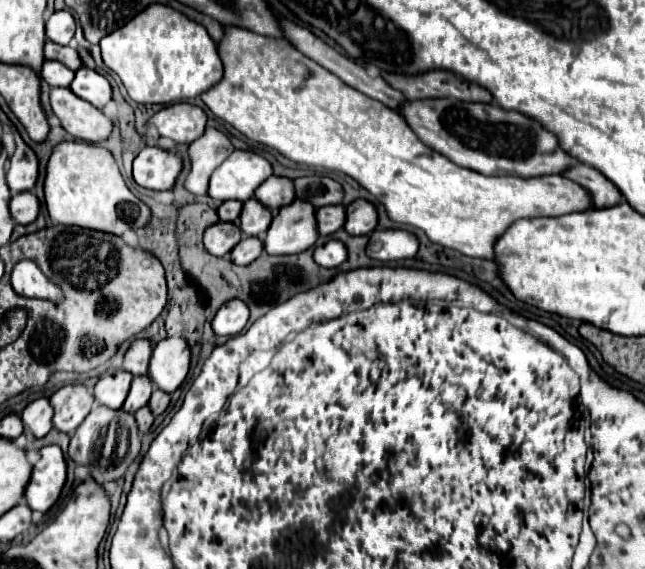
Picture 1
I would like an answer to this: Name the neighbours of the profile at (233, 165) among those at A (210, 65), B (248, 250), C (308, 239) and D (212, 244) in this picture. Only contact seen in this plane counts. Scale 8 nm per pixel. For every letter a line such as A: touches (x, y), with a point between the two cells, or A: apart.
A: apart
B: apart
C: apart
D: apart

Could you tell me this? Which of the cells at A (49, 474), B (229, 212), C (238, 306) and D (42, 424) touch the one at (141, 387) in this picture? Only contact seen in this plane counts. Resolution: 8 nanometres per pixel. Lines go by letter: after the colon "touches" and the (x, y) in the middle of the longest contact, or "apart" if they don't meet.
A: apart
B: apart
C: apart
D: apart

